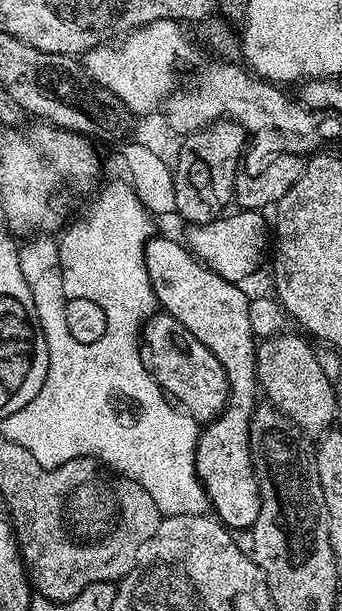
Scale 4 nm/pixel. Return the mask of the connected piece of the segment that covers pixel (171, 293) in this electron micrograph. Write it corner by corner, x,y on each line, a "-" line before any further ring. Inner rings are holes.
154,235
145,242
144,252
146,274
154,292
155,302
165,312
180,319
180,323
184,323
184,327
188,327
188,331
192,331
192,335
196,335
196,339
200,339
200,343
204,343
204,347
208,347
208,351
216,355
220,367
224,367
224,375
230,388
226,408
223,409
222,414
215,417
198,434
198,446
194,452
194,466
198,472
198,480
201,481
206,497
210,501
213,516
217,517
227,529
253,530
256,515
260,515
260,487
256,483
250,454
250,416
254,413
256,402
259,400
257,397
260,397
260,386
254,358
256,338
252,331
252,323
248,320
250,297
242,290
241,284
222,279
220,275
213,273
208,266
202,264
181,240
173,241
170,237

